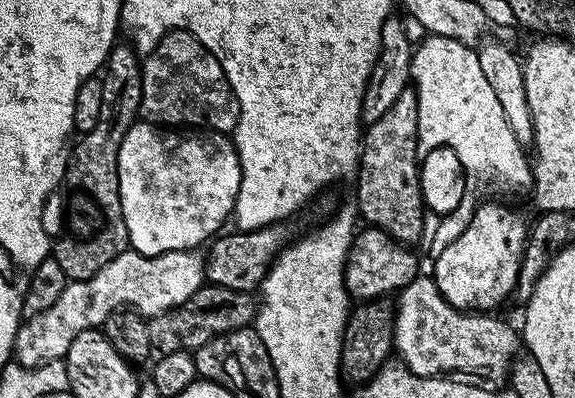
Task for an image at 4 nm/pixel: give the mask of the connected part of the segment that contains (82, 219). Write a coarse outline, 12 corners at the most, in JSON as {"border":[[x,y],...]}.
{"border":[[114,44],[99,123],[67,153],[51,255],[86,281],[129,249],[119,147],[141,66]]}

